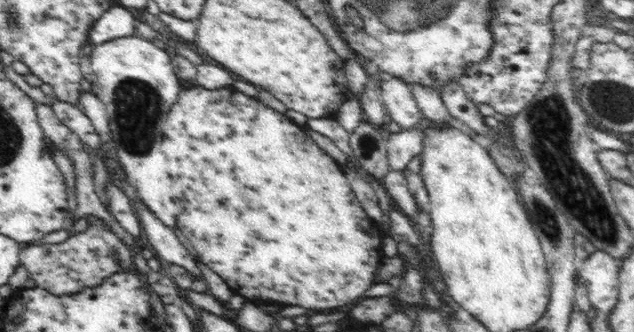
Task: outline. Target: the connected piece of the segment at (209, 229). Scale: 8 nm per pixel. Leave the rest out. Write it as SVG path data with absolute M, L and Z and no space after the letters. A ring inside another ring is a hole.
M203 87L182 89L179 93L179 99L171 105L171 110L165 113L161 117L161 121L159 121L159 133L161 133L159 139L161 139L163 155L167 155L167 161L171 165L169 171L173 175L177 175L177 169L179 169L179 175L181 177L187 177L187 179L183 179L183 185L177 187L177 191L183 193L183 201L185 203L179 207L176 227L189 239L189 243L197 251L200 261L227 281L227 285L233 289L232 293L235 293L235 295L243 295L245 299L249 299L253 303L277 301L277 303L285 303L285 305L301 305L305 309L335 309L335 307L343 307L343 305L351 303L353 297L361 295L371 283L375 283L373 273L375 273L375 269L377 269L377 265L381 261L379 259L381 257L381 251L379 249L381 249L381 241L383 239L382 235L379 235L379 226L377 226L377 229L373 229L373 225L377 224L367 219L367 213L359 205L357 197L351 193L349 181L345 179L345 175L339 169L339 165L325 151L321 151L307 137L307 133L301 127L293 125L285 115L277 113L275 109L271 109L271 107L267 107L267 105L263 105L263 103L247 97L247 95L237 93L237 97L239 99L235 99L235 91L231 91L231 89L215 89L215 91L207 91ZM307 209L309 211L323 211L323 209L333 211L335 209L333 211L335 215L307 213Z

